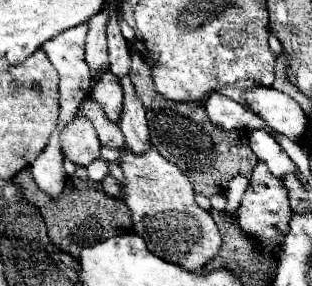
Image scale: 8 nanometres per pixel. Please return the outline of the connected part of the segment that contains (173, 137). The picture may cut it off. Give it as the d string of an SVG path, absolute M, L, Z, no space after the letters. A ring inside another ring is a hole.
M131 53L131 71L129 77L137 89L137 95L141 97L145 111L147 111L147 125L151 143L161 151L163 157L177 163L185 175L189 177L195 191L211 197L215 193L225 193L229 187L229 181L235 175L251 177L253 167L257 165L257 157L249 147L247 131L243 129L221 129L217 127L205 113L205 107L201 103L177 103L161 97L155 91L155 85L151 81L151 69L143 61L139 53Z

